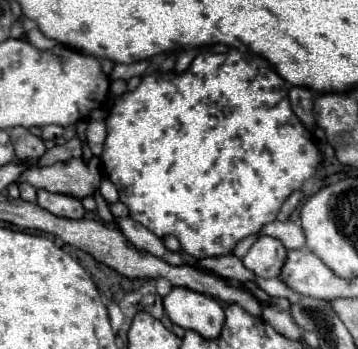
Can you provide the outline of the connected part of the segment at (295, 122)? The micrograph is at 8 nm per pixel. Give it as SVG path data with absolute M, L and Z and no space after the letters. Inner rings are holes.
M231 49L225 55L219 53L199 53L195 57L195 63L191 63L191 67L177 75L173 71L169 73L153 73L143 77L141 85L131 91L125 93L111 109L111 115L107 117L107 139L103 143L103 155L101 155L101 165L103 165L103 175L117 187L119 191L119 199L127 205L129 209L129 217L141 225L145 225L149 231L153 231L157 237L167 237L167 235L175 235L181 243L181 249L185 253L189 253L195 259L205 259L205 257L221 257L221 255L231 255L235 245L257 233L263 225L275 221L283 201L297 189L301 189L301 185L307 181L307 177L317 173L317 167L321 163L321 155L317 151L315 139L313 135L301 125L301 121L293 115L289 101L287 101L287 87L285 81L271 69L271 65L257 57L257 55L247 55L241 53L237 49Z

